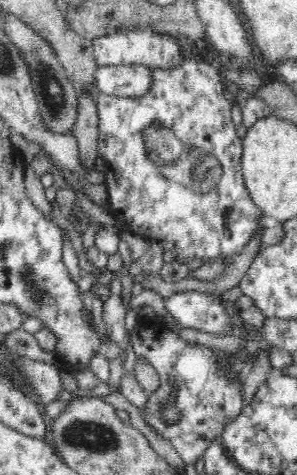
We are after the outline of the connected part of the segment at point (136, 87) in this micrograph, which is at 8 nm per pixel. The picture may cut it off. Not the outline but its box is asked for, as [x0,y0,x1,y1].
[96,65,155,100]

